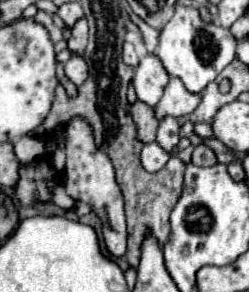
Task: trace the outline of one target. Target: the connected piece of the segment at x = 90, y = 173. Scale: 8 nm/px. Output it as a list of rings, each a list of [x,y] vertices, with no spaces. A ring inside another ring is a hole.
[[[74,116],[66,122],[64,128],[64,140],[66,140],[66,192],[74,200],[82,200],[92,206],[92,210],[104,220],[104,244],[112,256],[124,256],[126,252],[126,218],[124,218],[124,200],[122,192],[114,178],[114,168],[102,150],[98,150],[94,142],[92,126],[80,118]]]

